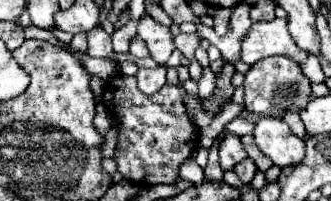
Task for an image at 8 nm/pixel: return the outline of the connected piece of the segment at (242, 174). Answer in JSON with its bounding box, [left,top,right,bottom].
[234,159,258,185]

